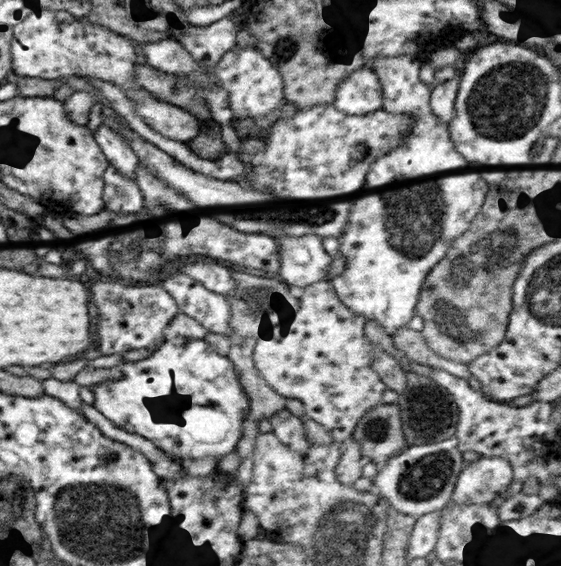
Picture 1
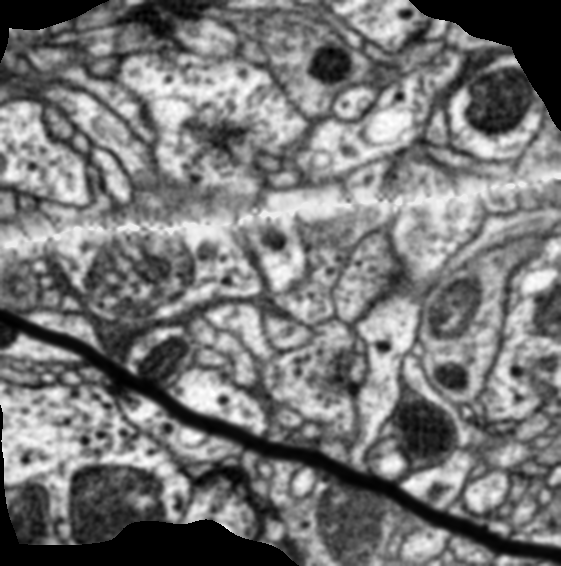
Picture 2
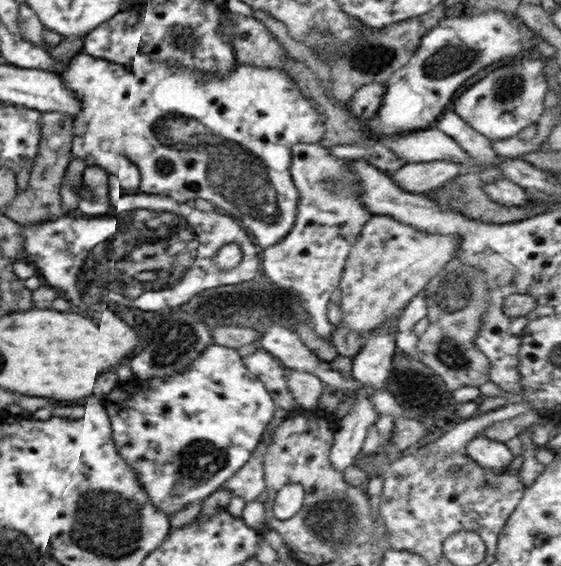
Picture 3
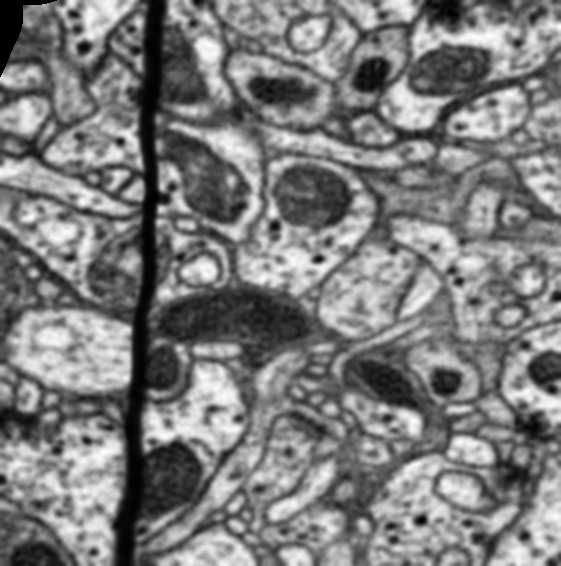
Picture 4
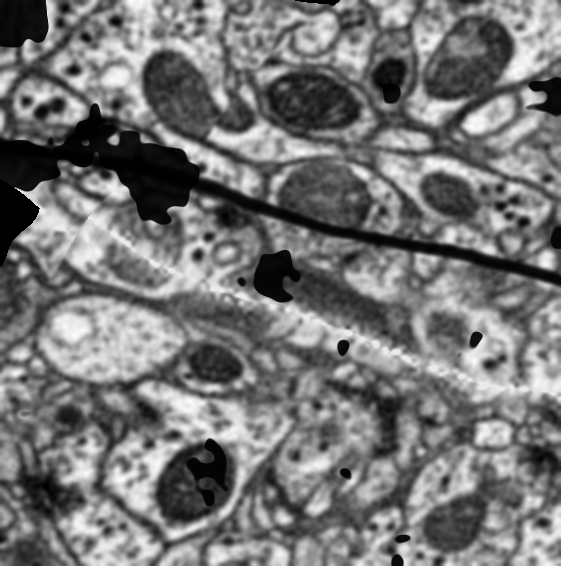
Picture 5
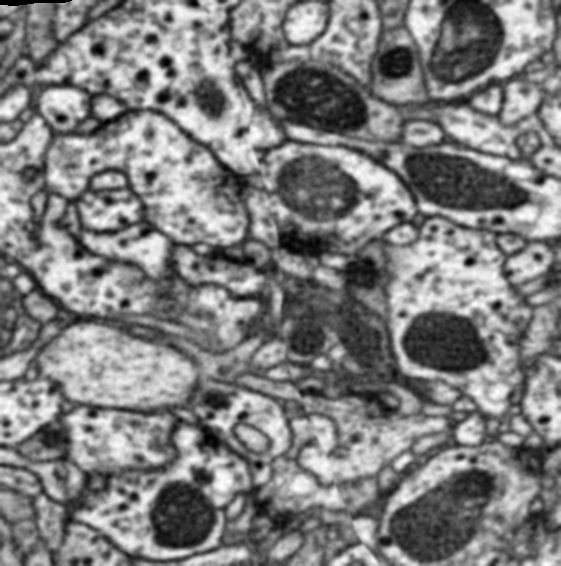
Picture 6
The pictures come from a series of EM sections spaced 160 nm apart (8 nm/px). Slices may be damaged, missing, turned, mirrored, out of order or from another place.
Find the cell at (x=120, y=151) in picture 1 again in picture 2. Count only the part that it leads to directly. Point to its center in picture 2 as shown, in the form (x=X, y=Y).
(x=116, y=182)

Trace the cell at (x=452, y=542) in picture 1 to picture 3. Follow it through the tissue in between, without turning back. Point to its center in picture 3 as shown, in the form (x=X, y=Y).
(x=425, y=499)

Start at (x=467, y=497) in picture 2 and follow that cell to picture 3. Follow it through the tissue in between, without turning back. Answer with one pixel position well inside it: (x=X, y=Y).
(x=493, y=456)

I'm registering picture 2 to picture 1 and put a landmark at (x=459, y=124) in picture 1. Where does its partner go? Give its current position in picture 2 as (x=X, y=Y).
(x=449, y=118)

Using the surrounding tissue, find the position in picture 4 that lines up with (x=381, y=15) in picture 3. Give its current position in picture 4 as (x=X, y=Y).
(x=368, y=24)

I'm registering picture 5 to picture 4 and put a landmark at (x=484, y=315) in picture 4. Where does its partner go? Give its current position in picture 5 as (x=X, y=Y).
(x=495, y=289)

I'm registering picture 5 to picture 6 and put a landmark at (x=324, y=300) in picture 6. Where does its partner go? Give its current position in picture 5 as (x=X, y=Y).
(x=333, y=286)

